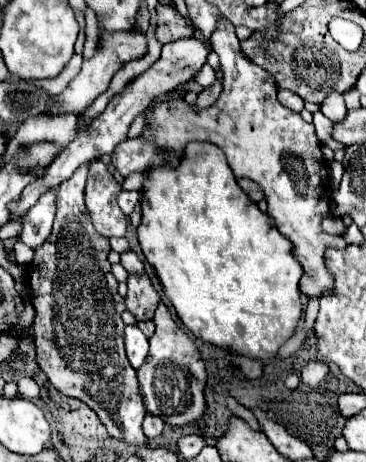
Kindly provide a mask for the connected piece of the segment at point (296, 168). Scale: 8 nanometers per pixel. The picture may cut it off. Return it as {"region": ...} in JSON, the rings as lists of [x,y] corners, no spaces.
{"region":[[[218,18],[210,44],[220,56],[224,70],[224,90],[216,104],[206,110],[196,110],[184,100],[154,104],[154,108],[144,112],[144,132],[134,140],[120,142],[112,152],[112,164],[122,176],[128,176],[130,172],[144,172],[148,166],[178,166],[184,146],[192,140],[216,144],[224,150],[236,178],[250,178],[262,186],[268,198],[268,212],[278,230],[292,240],[294,256],[304,268],[300,290],[308,298],[320,298],[334,288],[334,276],[326,266],[326,250],[342,250],[348,244],[344,238],[322,230],[322,218],[330,212],[330,190],[328,168],[314,126],[276,100],[276,84],[264,68],[242,58],[240,40],[228,18]]]}

